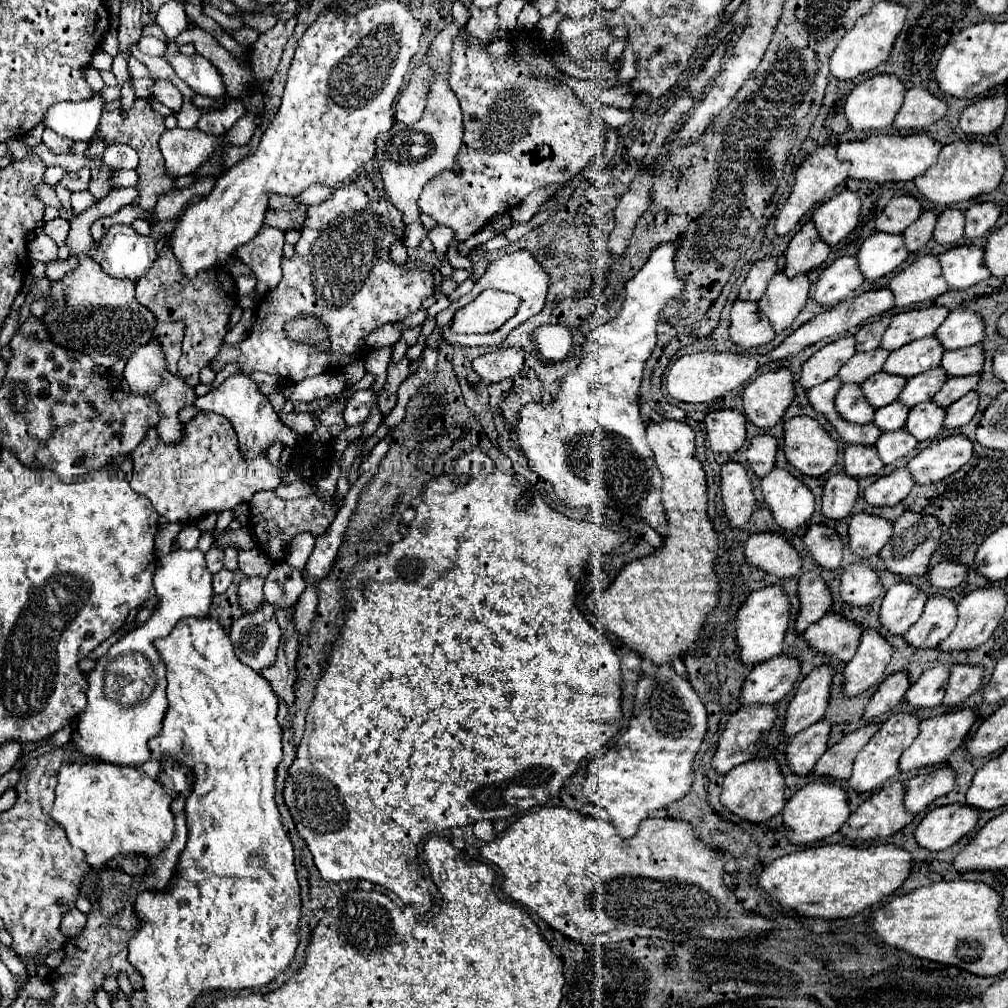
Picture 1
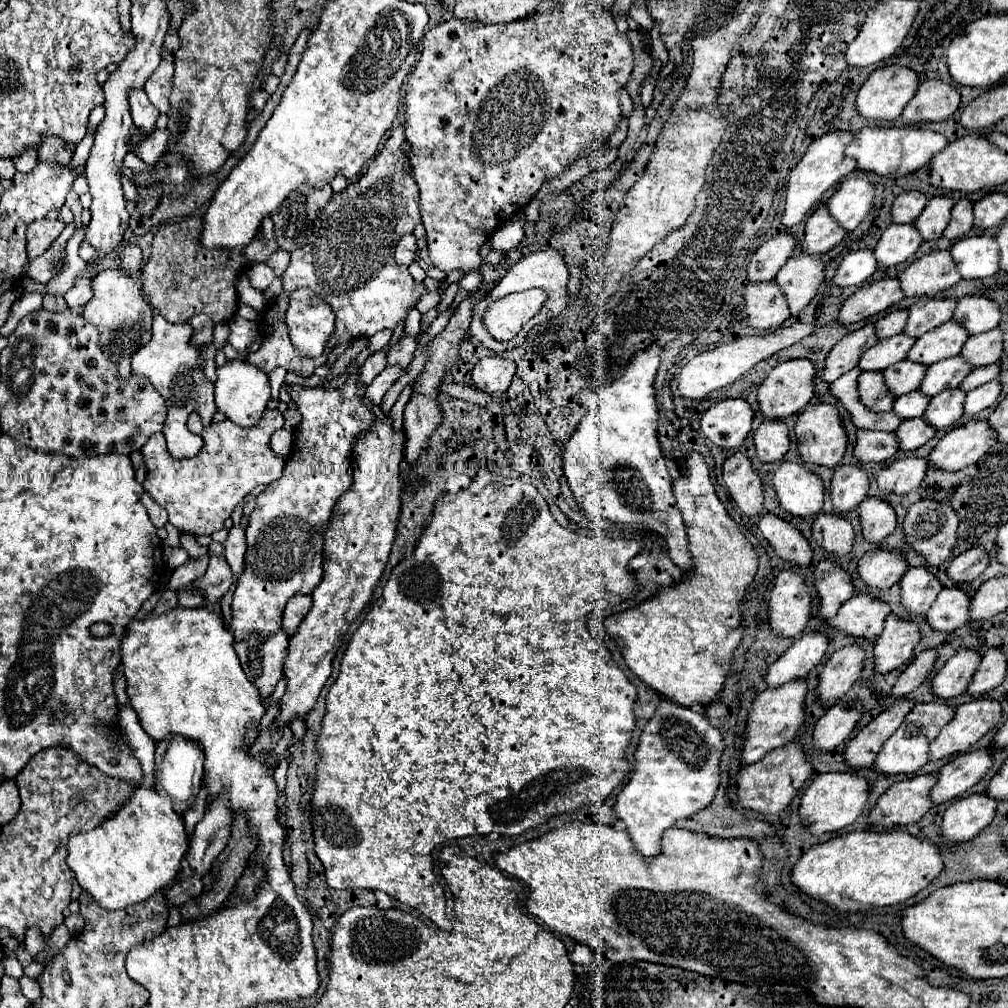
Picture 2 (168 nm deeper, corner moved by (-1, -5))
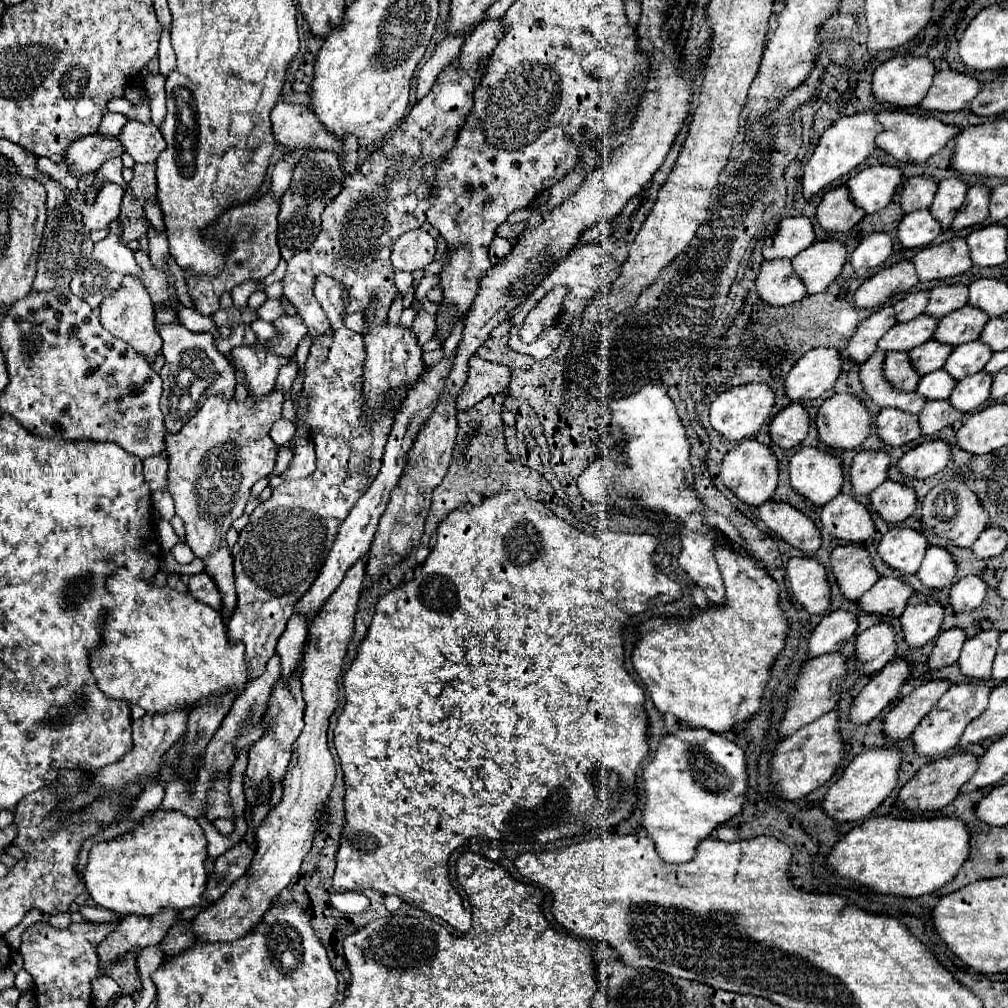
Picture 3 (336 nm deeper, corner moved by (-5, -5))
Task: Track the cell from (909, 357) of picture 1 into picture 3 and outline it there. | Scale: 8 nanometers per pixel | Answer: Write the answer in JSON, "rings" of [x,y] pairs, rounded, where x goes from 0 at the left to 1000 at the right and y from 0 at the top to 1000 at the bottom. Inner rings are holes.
{"rings":[[[955,304],[953,308],[947,308],[932,317],[926,335],[928,339],[936,339],[947,345],[957,339],[969,337],[977,321],[979,321],[979,312],[975,312],[971,306]]]}

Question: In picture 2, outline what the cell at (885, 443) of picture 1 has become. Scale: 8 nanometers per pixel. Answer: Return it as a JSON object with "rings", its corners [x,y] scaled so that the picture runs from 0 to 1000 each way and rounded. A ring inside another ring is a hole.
{"rings":[[[912,413],[912,415],[902,415],[898,417],[892,427],[890,427],[890,433],[892,433],[892,442],[894,446],[908,446],[912,442],[916,442],[918,438],[922,438],[926,433],[928,433],[928,425],[920,419],[918,413]]]}

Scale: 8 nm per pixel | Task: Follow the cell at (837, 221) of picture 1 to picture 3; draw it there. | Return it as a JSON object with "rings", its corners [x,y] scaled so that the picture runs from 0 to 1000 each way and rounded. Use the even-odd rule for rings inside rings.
{"rings":[[[862,165],[840,179],[842,196],[858,212],[876,208],[894,181],[894,171],[888,165]]]}

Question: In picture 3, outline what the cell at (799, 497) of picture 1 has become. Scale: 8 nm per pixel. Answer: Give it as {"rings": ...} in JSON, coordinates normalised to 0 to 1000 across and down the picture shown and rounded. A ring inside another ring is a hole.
{"rings":[[[795,444],[783,456],[785,484],[805,500],[818,502],[836,480],[834,456],[811,444]]]}

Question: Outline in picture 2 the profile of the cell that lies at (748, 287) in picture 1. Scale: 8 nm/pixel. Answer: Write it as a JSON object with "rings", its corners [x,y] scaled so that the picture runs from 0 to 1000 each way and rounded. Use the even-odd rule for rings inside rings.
{"rings":[[[775,230],[761,240],[757,240],[751,250],[745,254],[741,276],[743,280],[757,280],[767,278],[773,270],[773,266],[781,260],[781,256],[789,248],[789,234],[785,230]]]}

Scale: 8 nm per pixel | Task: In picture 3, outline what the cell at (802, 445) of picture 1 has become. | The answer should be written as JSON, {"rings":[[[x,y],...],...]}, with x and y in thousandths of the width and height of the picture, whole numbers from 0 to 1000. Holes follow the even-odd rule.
{"rings":[[[828,391],[811,407],[809,423],[813,437],[828,446],[846,446],[862,433],[864,413],[852,395]]]}

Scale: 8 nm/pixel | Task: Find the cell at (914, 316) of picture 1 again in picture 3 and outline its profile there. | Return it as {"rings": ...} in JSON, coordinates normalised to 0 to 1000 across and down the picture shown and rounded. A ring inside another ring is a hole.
{"rings":[[[955,282],[930,284],[924,288],[918,312],[934,317],[936,313],[943,312],[945,308],[955,306],[957,302],[959,302],[959,284],[955,284]]]}

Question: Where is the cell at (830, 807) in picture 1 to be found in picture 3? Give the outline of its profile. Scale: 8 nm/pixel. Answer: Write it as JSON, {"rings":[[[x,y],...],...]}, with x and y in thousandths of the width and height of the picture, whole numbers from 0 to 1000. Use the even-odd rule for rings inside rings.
{"rings":[[[880,742],[856,744],[840,758],[834,772],[828,778],[824,778],[824,782],[820,784],[814,796],[816,806],[828,815],[850,815],[860,812],[886,786],[890,778],[892,756],[894,756],[894,748],[890,744],[880,744]]]}

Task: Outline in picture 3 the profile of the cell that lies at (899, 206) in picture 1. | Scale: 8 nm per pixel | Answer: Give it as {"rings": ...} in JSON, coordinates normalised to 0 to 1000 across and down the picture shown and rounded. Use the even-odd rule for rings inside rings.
{"rings":[[[902,177],[896,185],[894,190],[894,208],[898,212],[910,210],[910,208],[920,208],[926,200],[926,194],[930,190],[930,183],[922,177]]]}

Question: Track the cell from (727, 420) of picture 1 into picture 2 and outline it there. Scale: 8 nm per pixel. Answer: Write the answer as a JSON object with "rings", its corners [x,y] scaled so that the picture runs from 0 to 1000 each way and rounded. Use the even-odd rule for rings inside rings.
{"rings":[[[719,395],[695,413],[695,429],[707,440],[729,446],[745,429],[747,413],[747,405],[737,395]]]}

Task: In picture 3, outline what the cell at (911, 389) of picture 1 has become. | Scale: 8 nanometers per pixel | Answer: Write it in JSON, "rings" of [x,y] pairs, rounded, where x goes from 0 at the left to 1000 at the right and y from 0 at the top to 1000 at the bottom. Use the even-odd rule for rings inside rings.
{"rings":[[[965,337],[959,339],[955,343],[949,343],[943,353],[939,355],[936,367],[947,377],[955,377],[957,373],[963,373],[967,369],[973,369],[977,365],[977,361],[983,355],[983,347],[973,339],[973,337]]]}

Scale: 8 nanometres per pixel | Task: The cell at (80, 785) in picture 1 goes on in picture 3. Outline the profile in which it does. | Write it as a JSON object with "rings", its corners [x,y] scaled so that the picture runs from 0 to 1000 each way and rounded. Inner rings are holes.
{"rings":[[[156,802],[144,812],[140,812],[140,815],[130,825],[116,829],[114,833],[92,837],[88,843],[88,853],[84,857],[82,875],[94,897],[122,909],[128,907],[152,909],[164,899],[174,903],[182,903],[188,899],[205,899],[205,895],[201,893],[203,875],[205,875],[205,865],[201,859],[203,851],[205,851],[205,833],[195,813],[176,804]]]}

